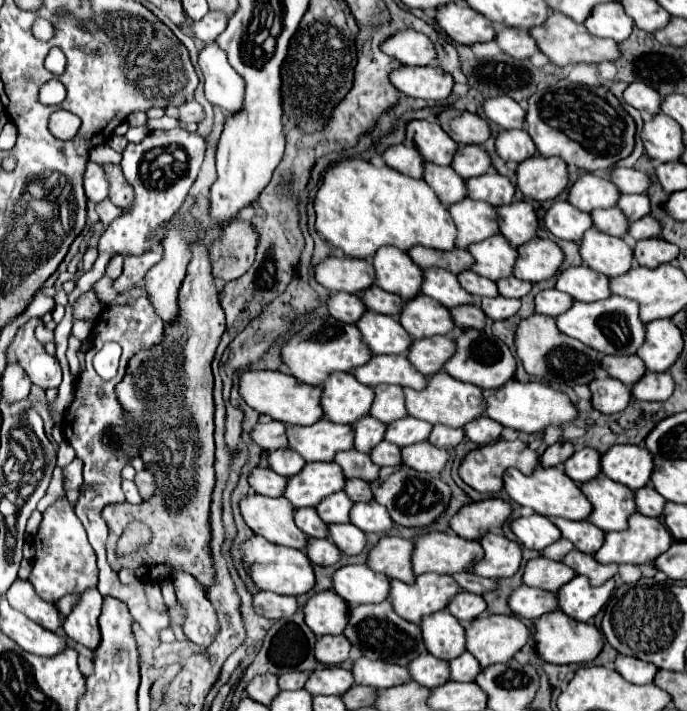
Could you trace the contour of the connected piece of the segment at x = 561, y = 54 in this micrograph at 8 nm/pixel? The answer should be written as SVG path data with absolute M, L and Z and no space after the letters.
M550 10L547 21L539 27L531 27L529 35L537 41L537 47L541 53L549 57L551 63L555 65L571 65L571 63L599 63L599 61L615 61L619 57L617 43L613 39L601 39L589 35L583 23L577 23L571 17L565 17L559 11Z

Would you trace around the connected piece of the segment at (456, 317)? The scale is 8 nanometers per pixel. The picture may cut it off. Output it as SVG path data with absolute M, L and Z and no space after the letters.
M457 305L453 309L449 309L455 325L459 329L483 329L485 327L485 313L475 307L475 305Z

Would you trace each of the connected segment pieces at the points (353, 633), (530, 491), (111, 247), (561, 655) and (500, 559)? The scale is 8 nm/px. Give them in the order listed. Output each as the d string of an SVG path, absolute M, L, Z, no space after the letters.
M389 601L351 607L351 611L349 611L349 623L347 623L343 635L363 655L369 655L371 659L383 659L383 661L393 661L393 663L399 663L399 665L407 665L411 659L419 657L421 653L427 653L427 649L423 645L423 639L421 639L419 625L401 619L393 611L393 607L391 607Z
M537 465L537 469L531 475L523 475L519 473L519 469L507 469L503 475L503 483L505 483L505 491L507 495L525 507L531 507L535 513L545 515L545 517L563 517L563 519L587 519L591 513L589 501L585 499L585 495L581 493L581 489L563 473L561 467L553 467L553 469L545 469L541 465Z
M175 127L171 131L151 131L141 143L129 143L123 151L123 159L121 159L121 167L123 167L123 175L129 181L129 185L133 185L135 189L135 199L133 205L121 215L117 217L101 235L99 239L99 257L93 263L91 271L81 275L77 279L75 289L69 293L69 305L67 305L67 313L61 321L61 325L57 325L55 329L55 355L63 367L63 381L59 385L59 397L53 403L53 409L57 413L65 413L65 409L71 405L73 401L73 377L69 373L69 365L65 359L65 351L67 351L67 337L71 335L71 307L73 301L77 299L77 295L89 291L93 287L93 283L97 283L103 273L105 267L109 263L109 259L113 255L143 255L155 241L155 233L159 227L163 227L163 223L167 223L183 205L189 187L193 185L193 181L197 179L199 167L203 163L203 153L205 153L205 139L197 133L187 133L181 127Z
M551 611L535 619L535 635L537 653L543 661L555 663L555 665L567 665L567 663L589 663L593 661L599 651L603 649L603 637L595 625L579 623L571 617L567 617L563 611Z
M485 533L479 539L485 555L483 559L473 567L473 573L479 577L511 577L519 565L521 565L521 547L515 541L509 541L507 537L499 533Z

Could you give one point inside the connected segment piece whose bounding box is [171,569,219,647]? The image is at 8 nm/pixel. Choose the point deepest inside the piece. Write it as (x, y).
(200, 624)

